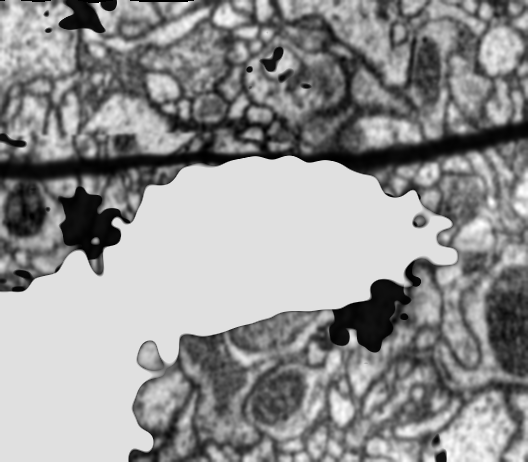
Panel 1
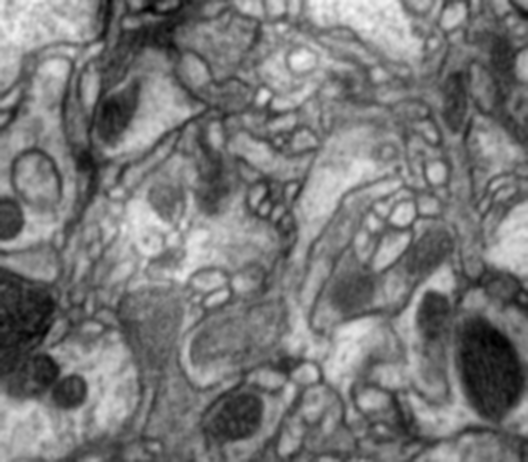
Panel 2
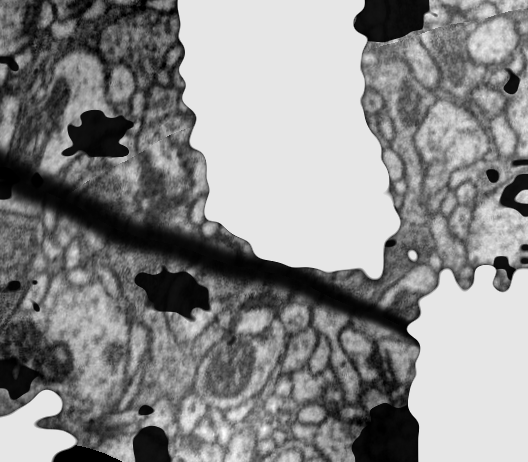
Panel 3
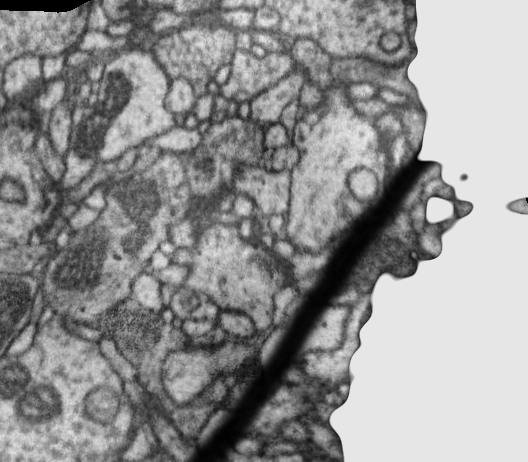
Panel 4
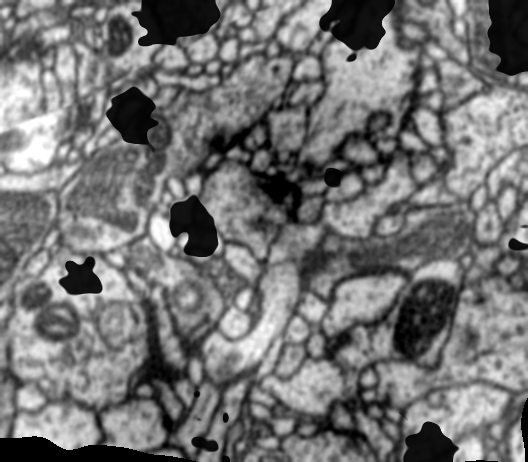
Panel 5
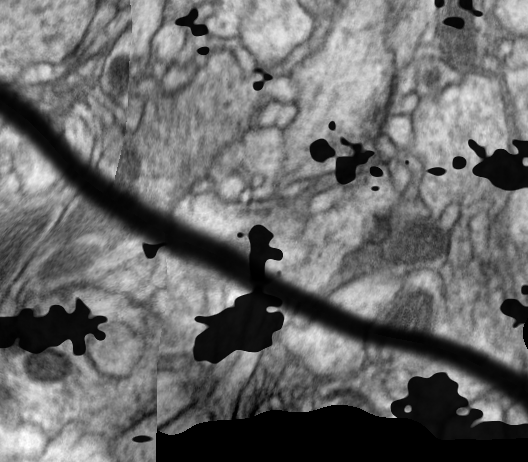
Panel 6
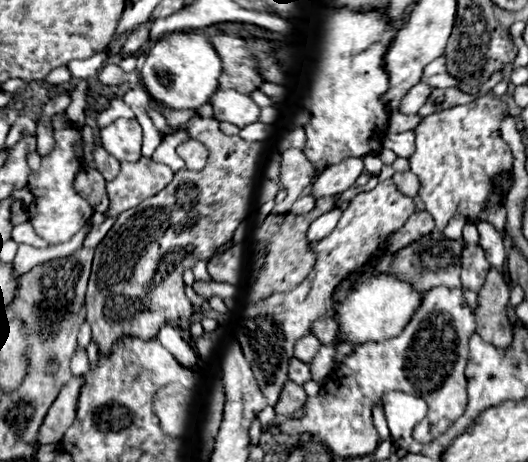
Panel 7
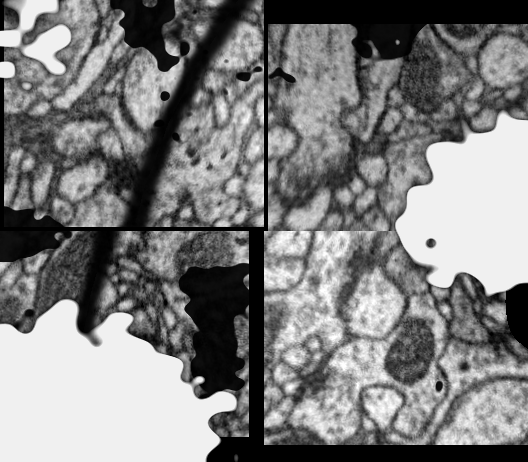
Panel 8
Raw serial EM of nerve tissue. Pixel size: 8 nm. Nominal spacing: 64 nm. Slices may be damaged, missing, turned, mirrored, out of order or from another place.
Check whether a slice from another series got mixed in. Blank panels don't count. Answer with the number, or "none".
none

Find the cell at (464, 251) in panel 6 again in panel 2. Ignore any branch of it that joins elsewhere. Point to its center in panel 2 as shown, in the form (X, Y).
(490, 220)

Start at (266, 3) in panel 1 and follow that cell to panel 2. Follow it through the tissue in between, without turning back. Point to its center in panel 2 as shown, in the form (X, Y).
(295, 1)

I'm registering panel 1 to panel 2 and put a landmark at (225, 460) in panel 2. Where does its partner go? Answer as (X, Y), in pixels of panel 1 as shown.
(276, 440)

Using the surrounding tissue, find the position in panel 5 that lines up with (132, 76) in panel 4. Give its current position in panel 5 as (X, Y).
(130, 28)

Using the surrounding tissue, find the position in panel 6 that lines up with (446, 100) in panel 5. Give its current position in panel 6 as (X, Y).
(419, 102)

